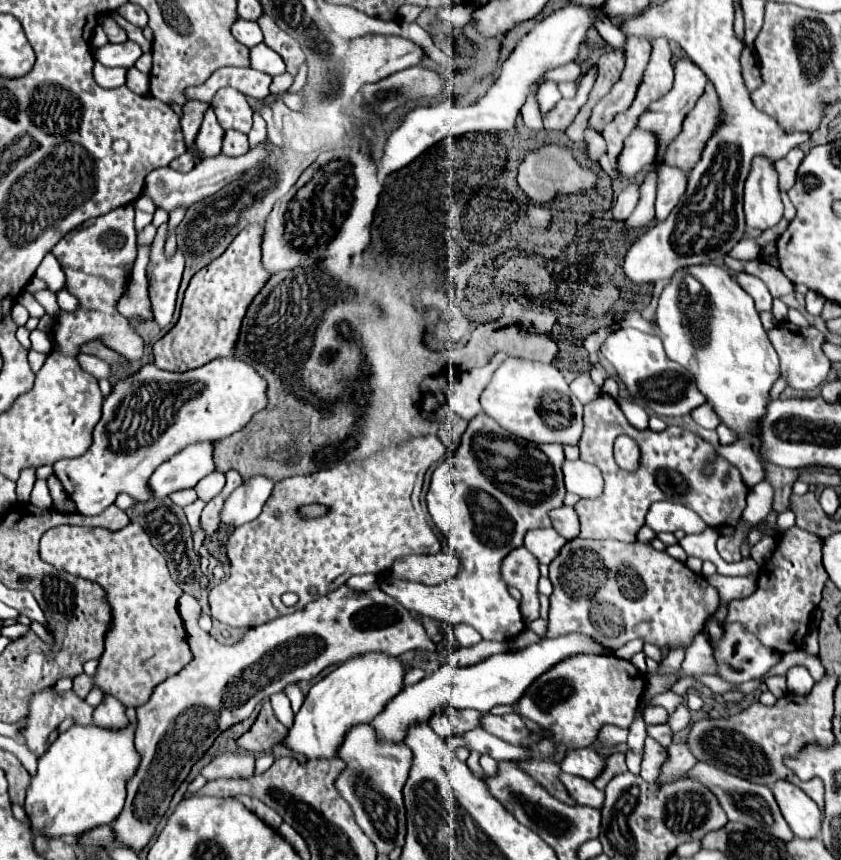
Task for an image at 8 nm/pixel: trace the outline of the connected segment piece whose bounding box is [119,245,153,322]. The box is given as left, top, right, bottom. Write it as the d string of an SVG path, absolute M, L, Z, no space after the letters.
M150 245L139 248L139 256L133 266L133 274L127 286L125 296L119 302L119 312L125 318L141 318L141 322L151 322L151 304L147 298L147 278L145 278L145 266L147 256L150 255Z

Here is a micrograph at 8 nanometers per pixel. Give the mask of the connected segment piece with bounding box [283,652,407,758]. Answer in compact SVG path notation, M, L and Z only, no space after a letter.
M365 652L351 656L309 690L283 744L305 758L337 756L337 746L345 738L347 730L355 724L371 722L383 710L383 706L399 694L405 674L407 666L399 658L385 652Z

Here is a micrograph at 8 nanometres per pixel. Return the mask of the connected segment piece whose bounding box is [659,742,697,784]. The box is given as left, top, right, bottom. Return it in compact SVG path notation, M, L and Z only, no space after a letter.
M675 742L669 746L669 762L661 768L661 780L659 784L669 784L675 782L685 770L693 768L697 758L689 750L687 742Z

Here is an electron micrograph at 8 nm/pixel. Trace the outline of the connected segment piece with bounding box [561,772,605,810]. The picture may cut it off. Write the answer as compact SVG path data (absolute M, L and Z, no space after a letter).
M561 772L561 782L565 784L565 788L569 790L569 794L571 794L579 804L591 806L591 808L595 808L595 810L601 810L601 808L603 808L605 792L597 790L589 780Z

